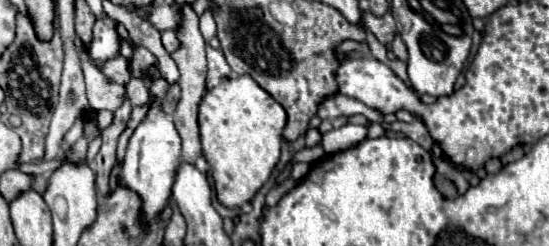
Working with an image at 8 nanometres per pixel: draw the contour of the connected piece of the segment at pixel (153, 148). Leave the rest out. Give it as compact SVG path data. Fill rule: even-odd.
M151 67L143 75L143 79L149 83L153 103L127 145L125 161L121 167L121 179L125 187L131 187L131 191L135 191L143 199L143 219L147 219L149 223L151 219L159 217L159 213L169 205L171 183L175 183L175 167L179 167L181 163L181 139L173 121L161 111L161 99L165 97L169 83L159 75L157 67Z

